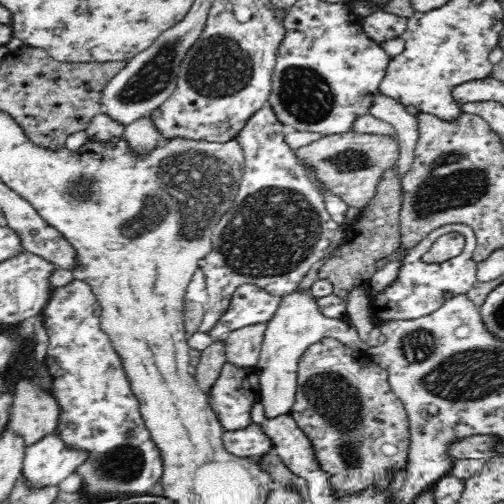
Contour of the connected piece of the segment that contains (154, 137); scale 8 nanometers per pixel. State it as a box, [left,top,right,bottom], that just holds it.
[124,115,165,155]

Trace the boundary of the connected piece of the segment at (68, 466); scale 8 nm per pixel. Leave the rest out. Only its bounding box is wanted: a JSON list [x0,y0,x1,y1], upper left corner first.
[21,432,88,487]

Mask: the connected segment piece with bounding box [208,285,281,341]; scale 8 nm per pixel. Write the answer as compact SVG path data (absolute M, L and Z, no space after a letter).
M240 286L231 296L226 312L208 333L215 341L220 341L227 333L237 328L267 323L276 312L280 301L280 297L273 297L263 288Z

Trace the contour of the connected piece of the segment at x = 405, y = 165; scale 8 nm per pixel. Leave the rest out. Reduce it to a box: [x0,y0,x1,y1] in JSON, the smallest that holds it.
[369,94,418,180]

